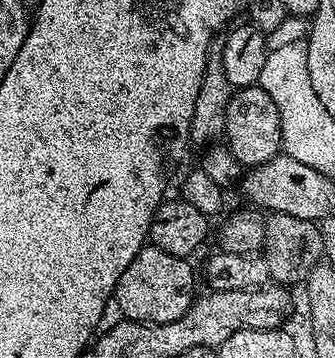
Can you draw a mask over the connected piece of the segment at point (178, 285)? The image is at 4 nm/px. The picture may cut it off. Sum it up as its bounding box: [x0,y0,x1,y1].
[113,244,197,325]

